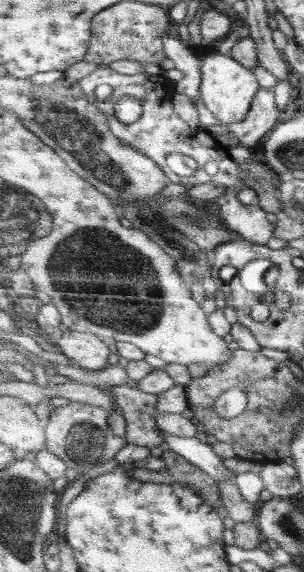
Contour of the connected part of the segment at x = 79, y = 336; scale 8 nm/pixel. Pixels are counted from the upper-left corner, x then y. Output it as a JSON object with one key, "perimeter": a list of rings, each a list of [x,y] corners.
{"perimeter":[[[65,329],[58,347],[73,363],[86,369],[103,370],[110,366],[109,341],[98,334]]]}

